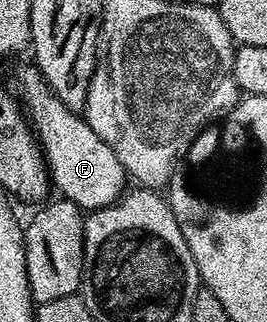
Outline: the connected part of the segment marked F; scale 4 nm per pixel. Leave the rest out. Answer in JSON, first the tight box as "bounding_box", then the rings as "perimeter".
{"bounding_box":[18,65,129,212],"perimeter":[[[28,65],[19,75],[18,98],[29,116],[35,138],[43,149],[47,160],[47,170],[54,190],[60,196],[76,203],[84,212],[99,211],[115,203],[124,194],[129,183],[127,170],[117,161],[117,153],[93,133],[86,118],[78,111],[70,111],[53,93],[53,89],[43,79],[38,67]]]}

